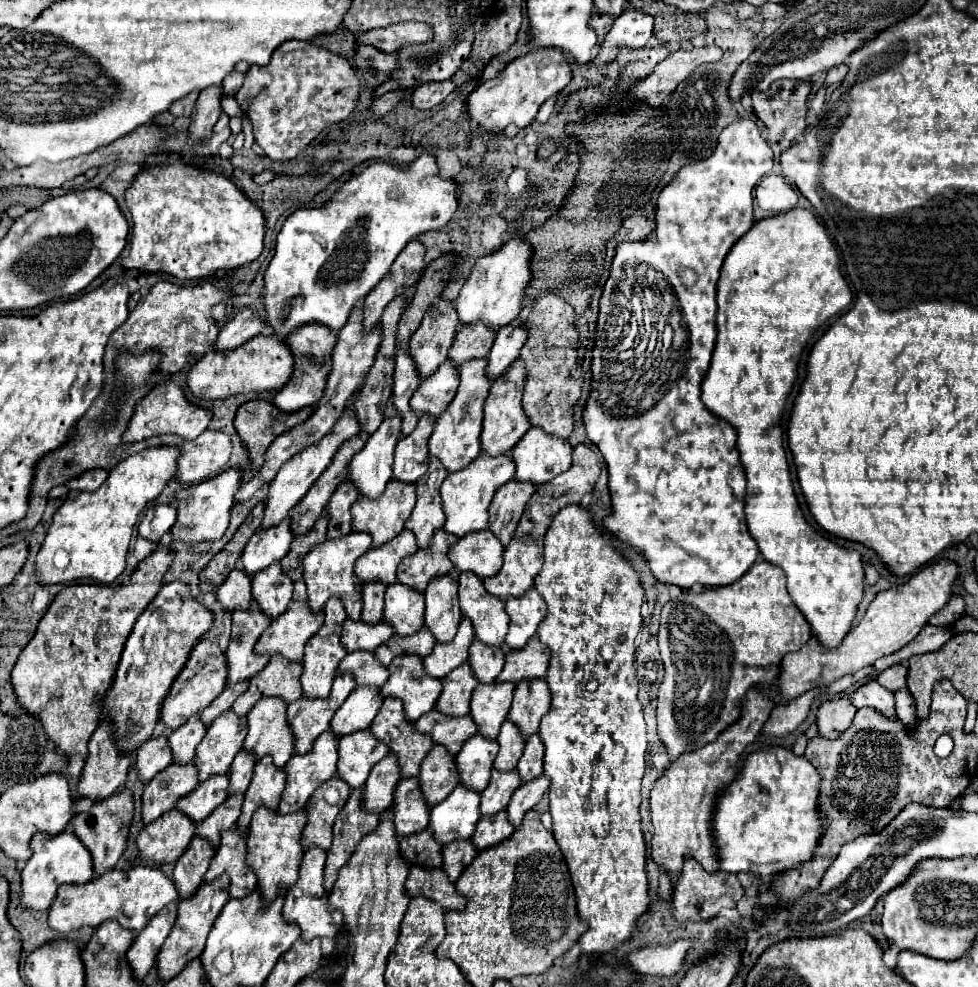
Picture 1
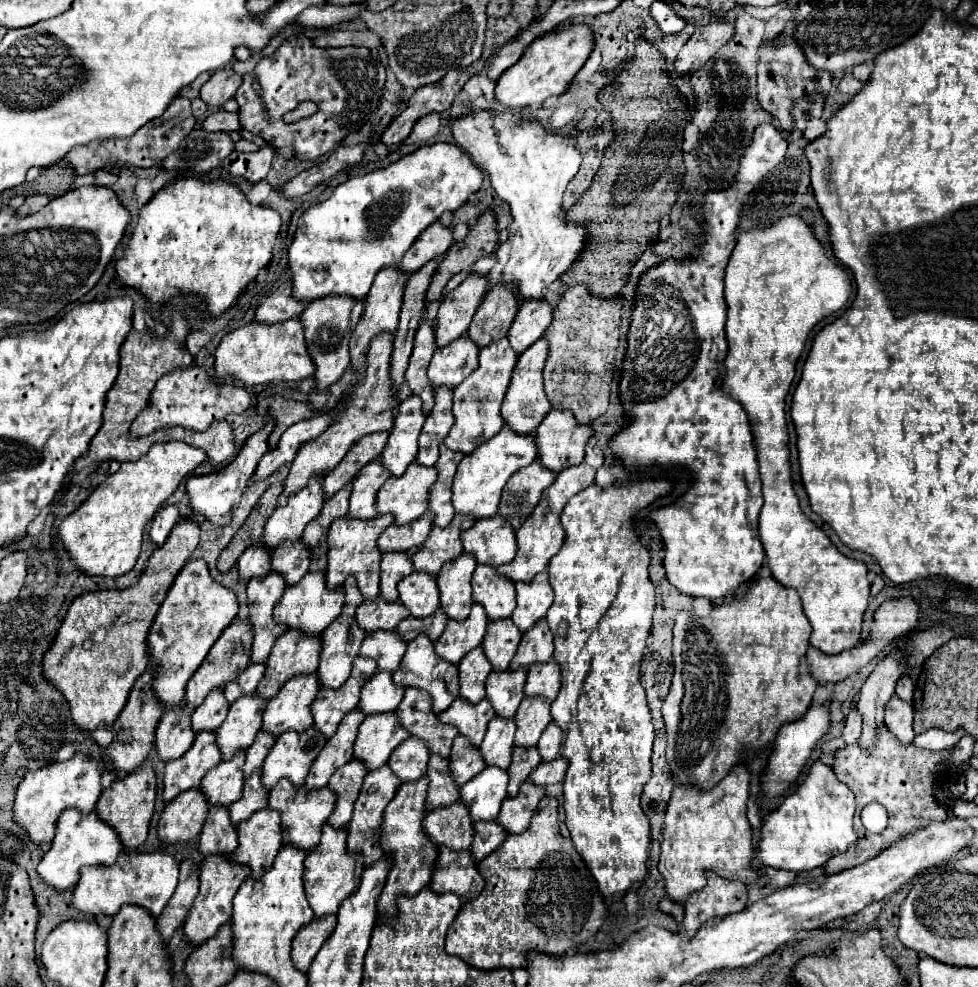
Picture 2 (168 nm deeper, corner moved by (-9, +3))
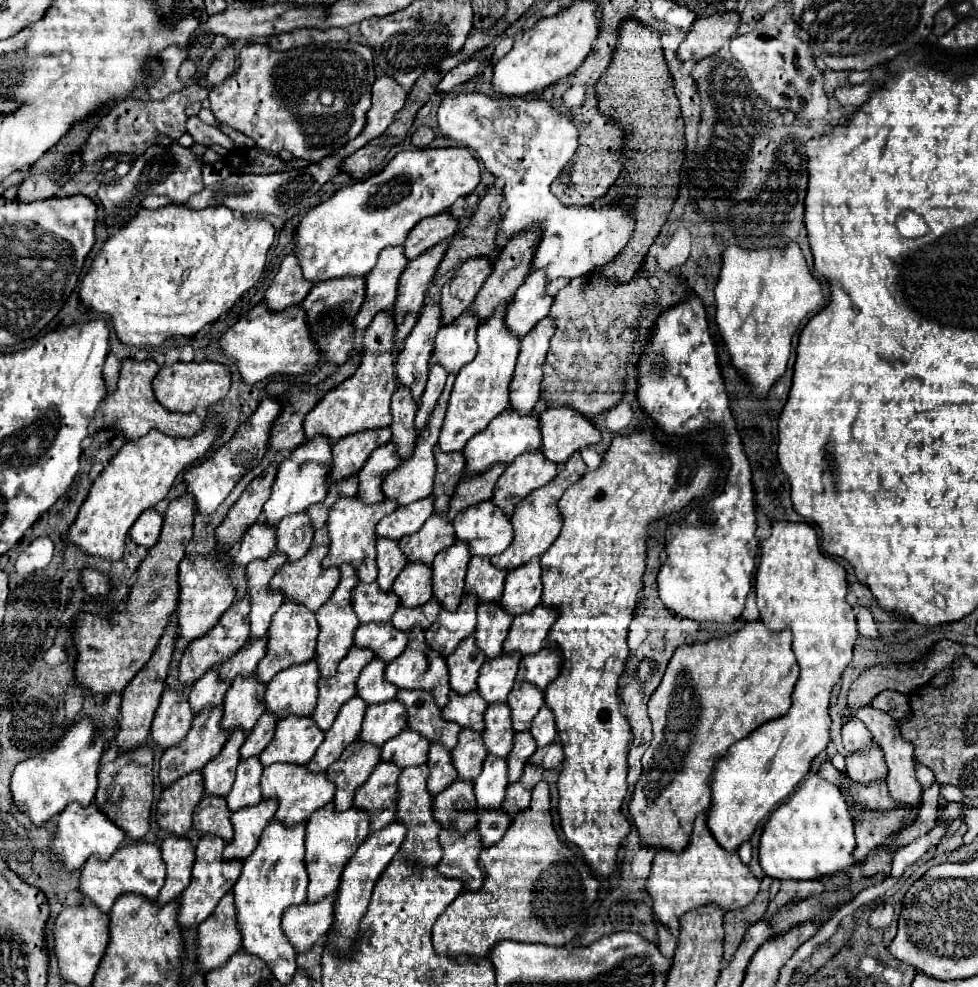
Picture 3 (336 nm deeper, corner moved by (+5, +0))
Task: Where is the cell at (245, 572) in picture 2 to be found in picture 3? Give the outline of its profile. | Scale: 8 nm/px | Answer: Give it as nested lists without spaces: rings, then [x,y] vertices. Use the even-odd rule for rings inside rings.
[[[260,519],[244,533],[232,563],[248,565],[254,559],[266,559],[274,551],[276,551],[276,525],[268,525],[264,519]]]

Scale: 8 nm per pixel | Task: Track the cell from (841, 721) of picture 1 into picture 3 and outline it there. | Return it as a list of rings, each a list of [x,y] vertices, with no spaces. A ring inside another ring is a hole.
[[[850,719],[842,727],[842,739],[848,753],[864,753],[872,745],[872,733],[860,719]]]

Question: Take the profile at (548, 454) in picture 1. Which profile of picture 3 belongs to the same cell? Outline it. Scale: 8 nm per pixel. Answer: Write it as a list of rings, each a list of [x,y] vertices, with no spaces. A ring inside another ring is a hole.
[[[550,407],[540,415],[542,453],[552,463],[564,463],[584,445],[594,445],[602,439],[600,429],[576,413],[572,407]]]

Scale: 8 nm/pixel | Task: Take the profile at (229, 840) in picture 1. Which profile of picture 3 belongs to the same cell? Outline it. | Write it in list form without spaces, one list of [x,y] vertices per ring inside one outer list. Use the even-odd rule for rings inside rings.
[[[262,799],[256,805],[242,807],[240,811],[232,813],[232,825],[234,825],[234,837],[224,849],[224,859],[246,859],[256,849],[260,835],[270,821],[270,817],[276,813],[278,801]]]

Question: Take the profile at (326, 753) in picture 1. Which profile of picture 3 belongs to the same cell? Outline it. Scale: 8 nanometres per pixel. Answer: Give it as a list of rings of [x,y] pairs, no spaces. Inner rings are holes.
[[[352,697],[342,705],[332,729],[326,731],[326,739],[322,741],[312,761],[308,763],[310,771],[326,771],[328,765],[342,755],[344,747],[350,745],[360,735],[366,707],[368,705],[360,697]]]

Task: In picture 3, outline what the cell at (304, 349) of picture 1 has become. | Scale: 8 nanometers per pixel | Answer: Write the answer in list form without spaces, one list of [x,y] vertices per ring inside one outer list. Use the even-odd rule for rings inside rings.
[[[340,277],[340,279],[328,279],[320,281],[312,287],[308,297],[302,301],[302,307],[308,315],[308,327],[312,331],[312,337],[322,347],[322,357],[334,365],[340,365],[348,359],[352,347],[354,347],[354,327],[352,319],[360,311],[366,297],[366,277]]]

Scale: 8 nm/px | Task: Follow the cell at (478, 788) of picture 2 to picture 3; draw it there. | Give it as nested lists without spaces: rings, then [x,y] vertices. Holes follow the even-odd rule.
[[[488,755],[480,777],[474,779],[474,793],[480,809],[498,809],[508,787],[508,763],[496,755]]]

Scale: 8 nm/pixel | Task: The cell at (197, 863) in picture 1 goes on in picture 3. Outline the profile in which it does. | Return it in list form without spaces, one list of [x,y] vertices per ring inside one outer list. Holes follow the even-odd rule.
[[[204,795],[202,801],[194,809],[194,829],[204,833],[216,833],[226,839],[226,843],[232,839],[234,829],[230,823],[230,809],[226,805],[226,799],[220,795]]]

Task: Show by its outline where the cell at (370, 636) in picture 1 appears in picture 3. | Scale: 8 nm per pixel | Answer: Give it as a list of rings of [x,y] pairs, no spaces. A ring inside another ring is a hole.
[[[358,583],[352,593],[352,607],[360,623],[390,621],[400,599],[392,591],[382,591],[376,583]]]

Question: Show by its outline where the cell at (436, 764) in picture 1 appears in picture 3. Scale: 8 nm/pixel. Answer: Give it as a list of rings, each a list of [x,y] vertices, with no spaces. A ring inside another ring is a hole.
[[[462,729],[458,745],[452,749],[454,767],[458,769],[458,777],[462,779],[476,779],[482,771],[482,763],[488,751],[484,747],[482,733],[472,729]]]

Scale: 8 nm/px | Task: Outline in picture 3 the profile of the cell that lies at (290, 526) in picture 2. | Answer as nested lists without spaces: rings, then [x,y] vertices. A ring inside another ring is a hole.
[[[318,435],[318,437],[302,443],[300,447],[296,447],[292,451],[292,455],[288,459],[284,459],[278,467],[272,495],[264,505],[266,521],[270,525],[276,525],[276,523],[280,523],[282,517],[286,517],[290,513],[306,511],[312,503],[324,501],[328,495],[328,485],[330,485],[328,471],[332,471],[332,443],[328,437]]]

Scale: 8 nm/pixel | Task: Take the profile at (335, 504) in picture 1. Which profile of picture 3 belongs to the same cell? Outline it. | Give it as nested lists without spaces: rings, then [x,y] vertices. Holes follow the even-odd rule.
[[[396,443],[380,445],[378,449],[374,449],[370,459],[362,467],[362,471],[358,473],[360,491],[358,491],[356,497],[362,503],[380,503],[380,501],[384,501],[384,493],[382,493],[380,485],[386,479],[386,475],[392,469],[396,469],[398,465],[400,465],[400,457],[396,455]]]

